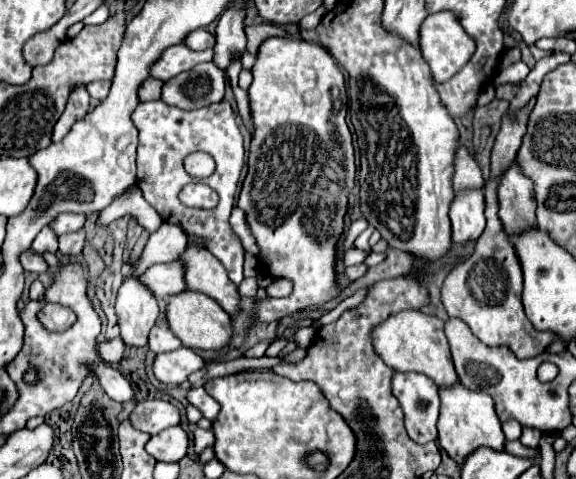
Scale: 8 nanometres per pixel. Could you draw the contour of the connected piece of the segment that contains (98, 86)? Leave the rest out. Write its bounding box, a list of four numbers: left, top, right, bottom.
[86,81,110,101]

